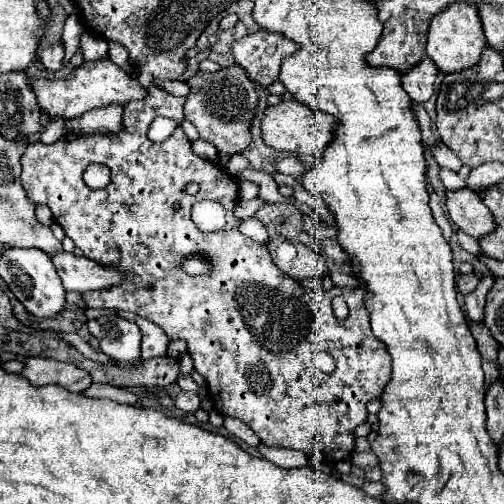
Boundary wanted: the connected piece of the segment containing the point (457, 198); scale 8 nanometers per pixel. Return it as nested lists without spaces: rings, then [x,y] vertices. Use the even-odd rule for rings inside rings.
[[[458,189],[458,191],[446,191],[446,205],[448,205],[448,217],[450,221],[468,233],[474,239],[480,239],[494,231],[494,217],[486,205],[482,205],[482,199],[478,193],[470,189]]]

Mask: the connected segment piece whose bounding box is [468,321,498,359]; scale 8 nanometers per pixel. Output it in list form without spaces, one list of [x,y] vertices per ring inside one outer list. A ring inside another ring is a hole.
[[[470,321],[468,325],[470,325],[470,331],[472,331],[472,335],[474,335],[476,343],[478,343],[478,349],[482,353],[482,357],[484,359],[496,359],[498,357],[498,343],[490,335],[488,327],[484,323],[474,323],[474,321]]]

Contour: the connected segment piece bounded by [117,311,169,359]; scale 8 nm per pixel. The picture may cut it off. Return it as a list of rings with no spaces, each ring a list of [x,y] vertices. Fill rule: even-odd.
[[[117,312],[117,315],[134,321],[142,331],[141,358],[154,359],[154,357],[162,357],[166,355],[169,339],[164,331],[158,325],[146,321],[142,317],[135,316],[130,312]]]

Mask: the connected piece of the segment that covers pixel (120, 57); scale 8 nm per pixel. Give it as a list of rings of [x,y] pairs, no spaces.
[[[108,43],[108,47],[110,47],[110,51],[108,51],[110,59],[116,61],[116,63],[134,79],[136,75],[134,75],[134,71],[132,71],[132,63],[130,63],[130,59],[128,59],[128,51],[126,51],[122,45],[118,45],[118,43]]]

